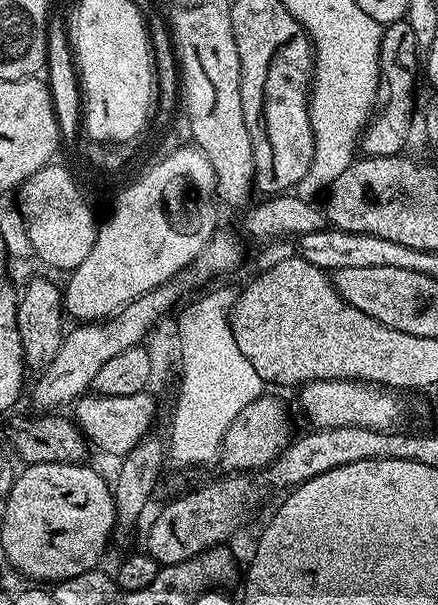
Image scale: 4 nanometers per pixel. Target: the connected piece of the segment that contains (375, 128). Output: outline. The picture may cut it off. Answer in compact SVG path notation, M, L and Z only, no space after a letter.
M401 19L396 24L389 24L384 27L383 41L379 47L379 75L382 87L387 92L387 101L372 115L368 125L363 130L361 137L361 152L364 157L368 156L398 156L404 151L403 143L406 142L406 132L411 128L411 111L415 104L411 99L415 96L415 79L421 76L421 49L413 36L413 30L407 24L406 19Z

